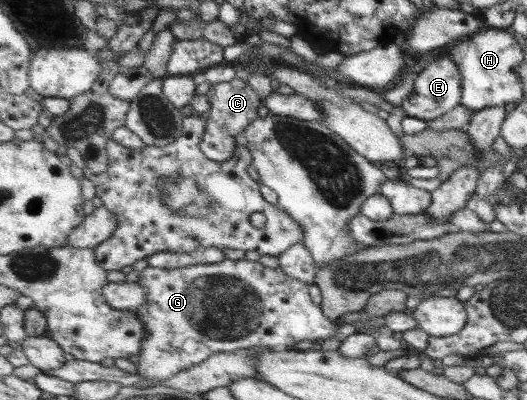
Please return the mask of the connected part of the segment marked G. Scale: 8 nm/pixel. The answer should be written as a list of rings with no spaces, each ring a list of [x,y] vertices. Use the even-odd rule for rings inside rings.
[[[225,259],[220,263],[211,263],[205,265],[191,265],[190,267],[183,267],[180,269],[166,269],[159,267],[149,266],[140,273],[140,280],[138,281],[147,289],[147,302],[137,310],[138,315],[143,319],[145,323],[145,329],[147,335],[141,340],[141,347],[143,352],[140,355],[140,365],[138,366],[139,373],[147,378],[153,380],[153,382],[159,382],[159,380],[167,380],[173,376],[177,376],[178,373],[184,372],[187,369],[191,369],[193,365],[197,365],[207,361],[215,353],[219,352],[236,352],[243,348],[265,348],[273,347],[279,350],[289,350],[293,348],[297,343],[301,341],[313,341],[314,343],[320,343],[321,341],[327,341],[327,339],[333,339],[337,333],[339,333],[339,326],[333,323],[333,319],[325,313],[323,305],[317,304],[313,300],[312,290],[309,284],[303,280],[299,280],[296,277],[291,277],[281,267],[278,269],[271,269],[267,265],[263,265],[261,261],[249,261],[249,259],[241,259],[239,261],[233,261],[233,259]]]

